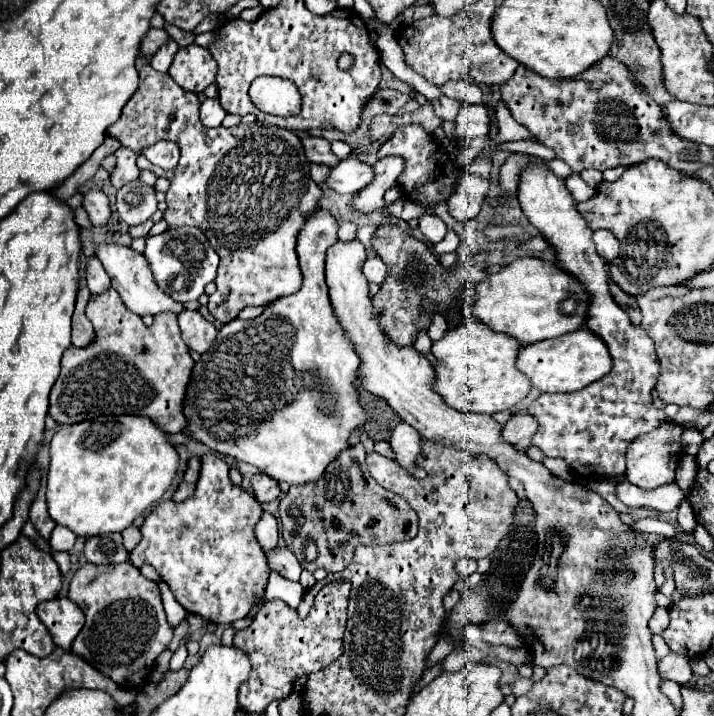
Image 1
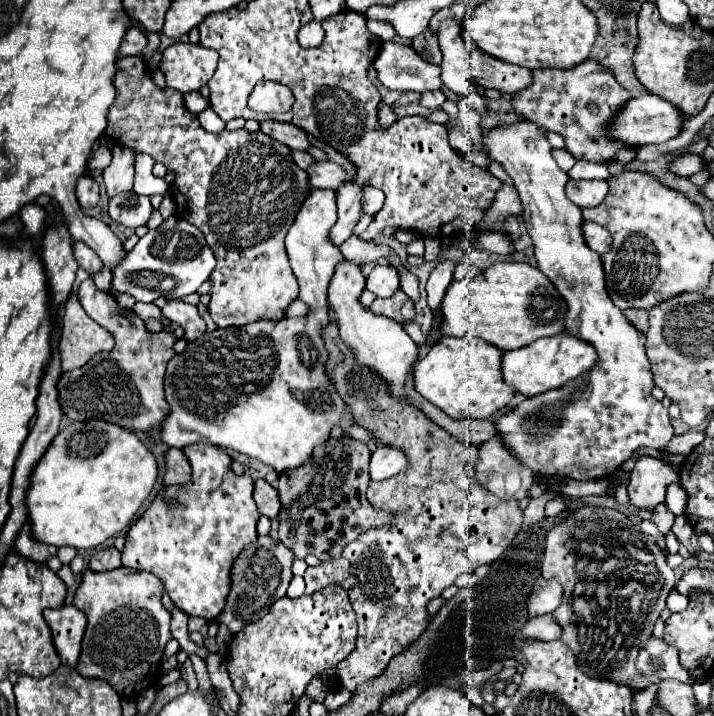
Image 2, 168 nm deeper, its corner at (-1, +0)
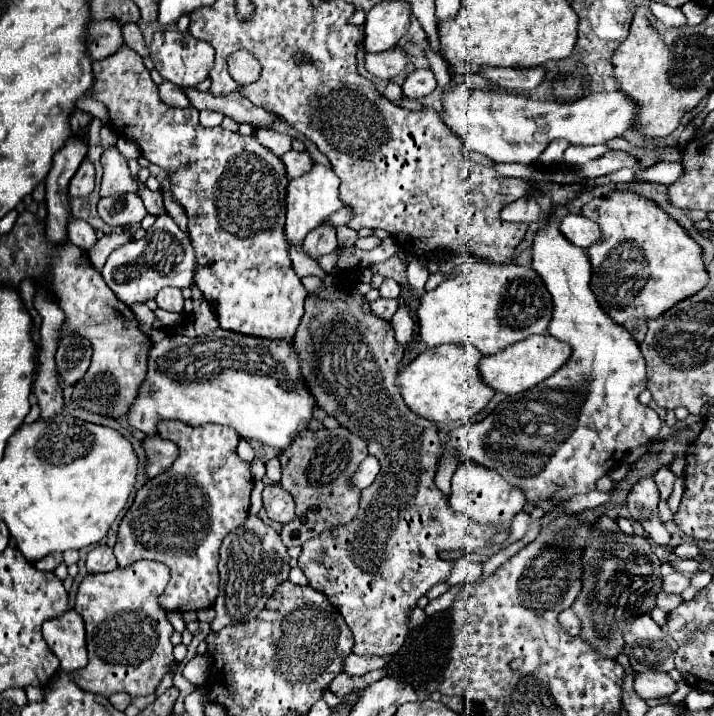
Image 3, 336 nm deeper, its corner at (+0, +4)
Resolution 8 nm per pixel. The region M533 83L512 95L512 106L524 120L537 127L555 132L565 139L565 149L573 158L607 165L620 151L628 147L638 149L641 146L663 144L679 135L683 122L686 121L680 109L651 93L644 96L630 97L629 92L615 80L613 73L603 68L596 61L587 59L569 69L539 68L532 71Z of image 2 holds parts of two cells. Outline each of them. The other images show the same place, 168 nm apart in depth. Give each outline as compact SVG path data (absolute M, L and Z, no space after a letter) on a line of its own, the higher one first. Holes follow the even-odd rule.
M587 59L573 68L539 68L532 74L533 83L511 96L512 106L524 120L563 136L565 149L575 160L607 165L620 151L628 149L628 145L608 137L613 116L630 97L613 73Z
M648 93L644 96L629 97L620 111L617 111L616 116L613 116L611 126L608 127L608 137L634 147L634 149L648 144L663 144L679 135L685 121L680 109L667 100Z

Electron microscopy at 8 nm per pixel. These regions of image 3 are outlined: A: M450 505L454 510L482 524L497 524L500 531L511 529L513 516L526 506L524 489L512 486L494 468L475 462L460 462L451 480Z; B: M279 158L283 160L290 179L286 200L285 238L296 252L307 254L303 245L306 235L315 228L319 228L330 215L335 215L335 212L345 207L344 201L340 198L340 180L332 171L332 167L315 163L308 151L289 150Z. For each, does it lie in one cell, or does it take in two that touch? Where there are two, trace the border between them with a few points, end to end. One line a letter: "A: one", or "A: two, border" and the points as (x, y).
A: one
B: two, border (314, 162), (309, 171), (290, 179)

